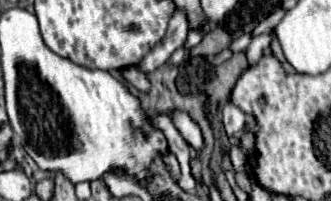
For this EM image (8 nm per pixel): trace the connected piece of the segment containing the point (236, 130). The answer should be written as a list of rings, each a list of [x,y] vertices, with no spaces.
[[[228,102],[224,108],[222,108],[222,122],[224,122],[224,128],[228,132],[228,136],[234,136],[236,140],[240,140],[242,132],[244,132],[244,126],[256,134],[258,132],[258,122],[252,114],[240,110],[238,106],[234,106],[232,102]]]

